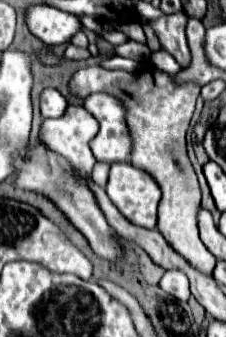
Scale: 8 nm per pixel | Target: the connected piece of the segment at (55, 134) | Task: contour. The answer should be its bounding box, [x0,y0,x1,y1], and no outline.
[40,105,98,175]

